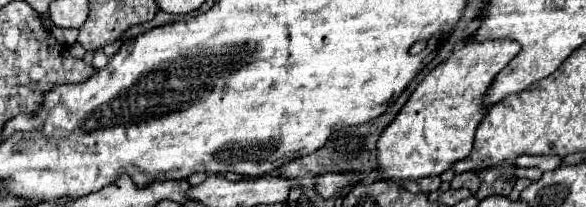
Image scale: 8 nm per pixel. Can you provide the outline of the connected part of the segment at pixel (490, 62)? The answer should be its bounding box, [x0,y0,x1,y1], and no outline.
[378,40,520,180]

